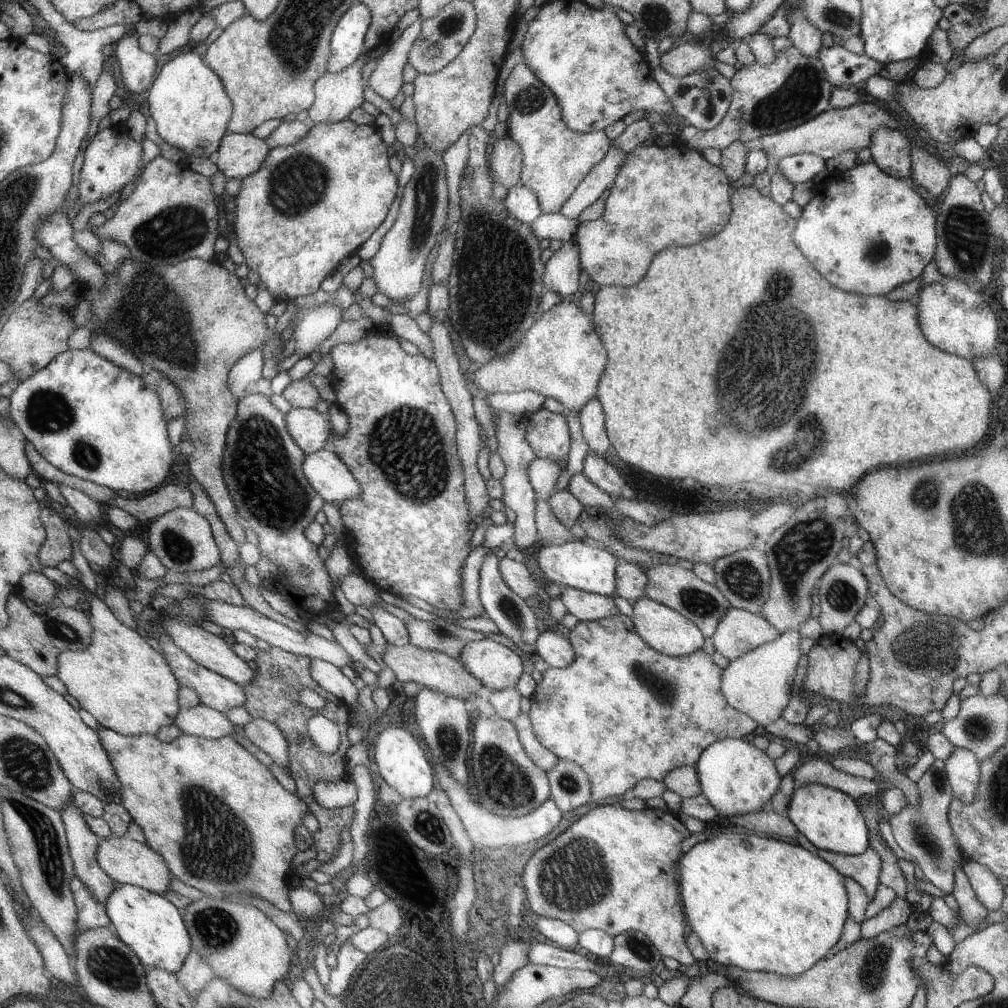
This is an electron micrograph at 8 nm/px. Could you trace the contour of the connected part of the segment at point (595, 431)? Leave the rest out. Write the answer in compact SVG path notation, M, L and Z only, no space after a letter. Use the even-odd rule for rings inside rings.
M597 397L590 400L579 412L583 436L590 450L604 456L612 452L612 443L605 429L605 414L603 406Z

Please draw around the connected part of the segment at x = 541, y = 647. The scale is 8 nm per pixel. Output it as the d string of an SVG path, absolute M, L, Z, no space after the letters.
M542 631L536 639L536 648L536 657L543 658L550 667L564 668L576 658L573 643L556 632Z

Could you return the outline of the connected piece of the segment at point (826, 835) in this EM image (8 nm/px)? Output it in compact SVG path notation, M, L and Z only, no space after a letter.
M803 784L794 790L786 815L816 848L848 856L859 855L870 846L870 830L854 799L849 793L826 785Z

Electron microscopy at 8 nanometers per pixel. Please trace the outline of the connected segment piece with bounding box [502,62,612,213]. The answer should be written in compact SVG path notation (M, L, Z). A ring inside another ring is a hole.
M524 62L514 66L504 84L504 102L509 109L508 134L520 144L524 166L519 182L536 194L542 213L560 213L566 200L584 182L586 175L605 158L612 141L604 129L588 134L574 132L565 123L561 104L553 89L543 82Z

